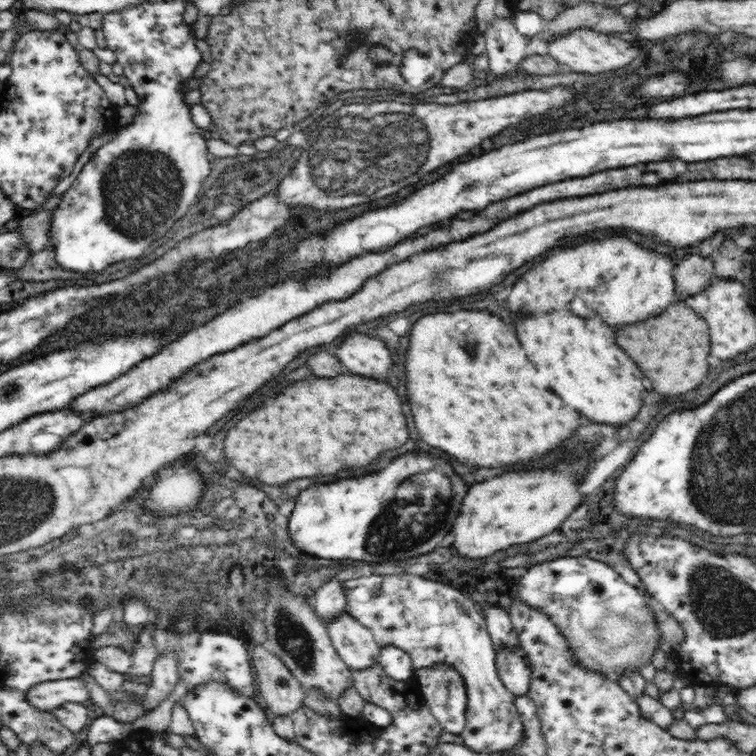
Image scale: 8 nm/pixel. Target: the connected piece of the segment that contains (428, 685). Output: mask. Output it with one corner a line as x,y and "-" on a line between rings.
445,664
415,669
416,685
426,706
444,731
460,735
465,729
466,689
457,670

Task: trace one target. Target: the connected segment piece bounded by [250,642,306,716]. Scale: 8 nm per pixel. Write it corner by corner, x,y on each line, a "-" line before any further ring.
261,642
256,648
250,646
250,655
252,666
254,666
254,670
256,670
256,680
258,680
256,688
259,688
264,700
266,700
268,710
273,712
275,716
288,716
296,712
296,710
303,705
306,693
302,685
294,678
290,669
280,658
264,648

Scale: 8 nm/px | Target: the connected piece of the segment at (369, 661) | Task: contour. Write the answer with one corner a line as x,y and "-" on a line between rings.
342,612
332,622
328,622
326,626
336,652
353,671
370,668
372,664
378,662
381,647
377,645
370,630
362,626
362,623
359,623
353,616
350,616
347,612

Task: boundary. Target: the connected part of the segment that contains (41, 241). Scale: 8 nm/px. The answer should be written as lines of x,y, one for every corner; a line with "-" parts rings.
38,209
32,211
28,216
21,217
16,231
22,235
27,249
37,252
48,248
50,227
51,211

